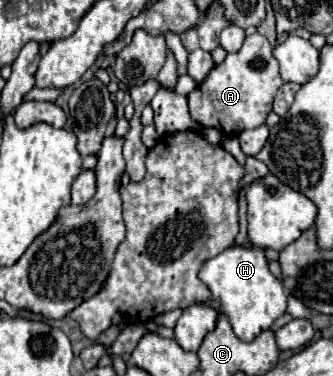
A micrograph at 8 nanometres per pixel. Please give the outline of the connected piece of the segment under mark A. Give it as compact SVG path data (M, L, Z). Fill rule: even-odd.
M254 33L244 39L244 45L240 51L228 53L226 59L222 63L214 65L210 69L208 77L200 85L196 85L196 89L192 89L188 93L190 117L192 117L192 121L196 121L202 127L214 127L226 137L236 137L246 129L256 129L266 123L266 117L272 113L272 101L274 101L274 95L280 89L280 85L282 85L282 77L278 73L278 61L272 55L272 45L268 43L268 39L264 35Z

